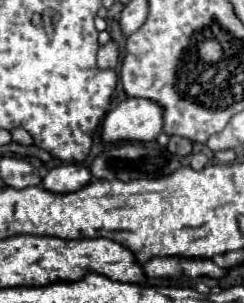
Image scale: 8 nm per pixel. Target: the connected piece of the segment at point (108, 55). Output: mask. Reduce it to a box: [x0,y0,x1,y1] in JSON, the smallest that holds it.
[97,39,119,69]

